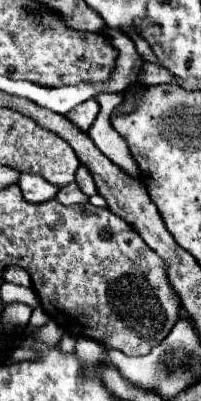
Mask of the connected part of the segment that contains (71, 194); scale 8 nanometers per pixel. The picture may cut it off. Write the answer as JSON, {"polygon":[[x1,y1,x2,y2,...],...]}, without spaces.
{"polygon":[[72,182,72,184,68,184,68,186,62,186,60,190,58,190,58,194,56,194,56,200,60,202,60,204,86,204,88,202,88,196]]}

